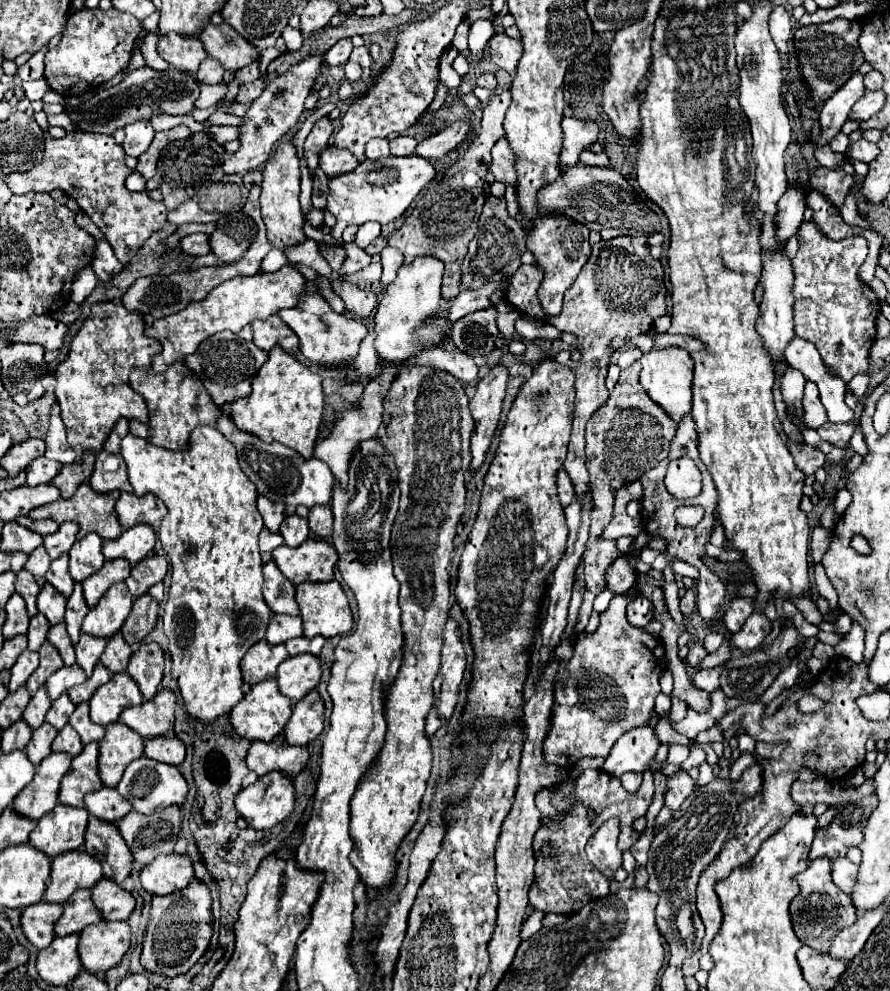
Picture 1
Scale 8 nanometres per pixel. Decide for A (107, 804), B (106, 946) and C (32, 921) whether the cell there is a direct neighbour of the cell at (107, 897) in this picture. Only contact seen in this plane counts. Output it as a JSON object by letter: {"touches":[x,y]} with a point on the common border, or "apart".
{"A":"apart","B":{"touches":[113,920]},"C":"apart"}

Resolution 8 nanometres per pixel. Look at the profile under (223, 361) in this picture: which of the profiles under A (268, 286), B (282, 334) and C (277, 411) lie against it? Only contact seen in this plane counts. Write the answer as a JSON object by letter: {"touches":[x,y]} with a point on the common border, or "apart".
{"A":{"touches":[206,338]},"B":{"touches":[259,346]},"C":{"touches":[251,382]}}

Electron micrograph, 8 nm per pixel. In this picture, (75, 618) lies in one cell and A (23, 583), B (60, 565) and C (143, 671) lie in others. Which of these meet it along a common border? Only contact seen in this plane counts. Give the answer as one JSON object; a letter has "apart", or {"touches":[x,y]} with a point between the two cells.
{"A":"apart","B":{"touches":[72,590]},"C":"apart"}

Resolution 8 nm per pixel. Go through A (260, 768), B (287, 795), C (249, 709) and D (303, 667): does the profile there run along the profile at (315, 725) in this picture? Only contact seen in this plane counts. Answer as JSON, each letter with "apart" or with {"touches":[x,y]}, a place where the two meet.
{"A":{"touches":[292,744]},"B":"apart","C":{"touches":[289,718]},"D":{"touches":[305,695]}}

